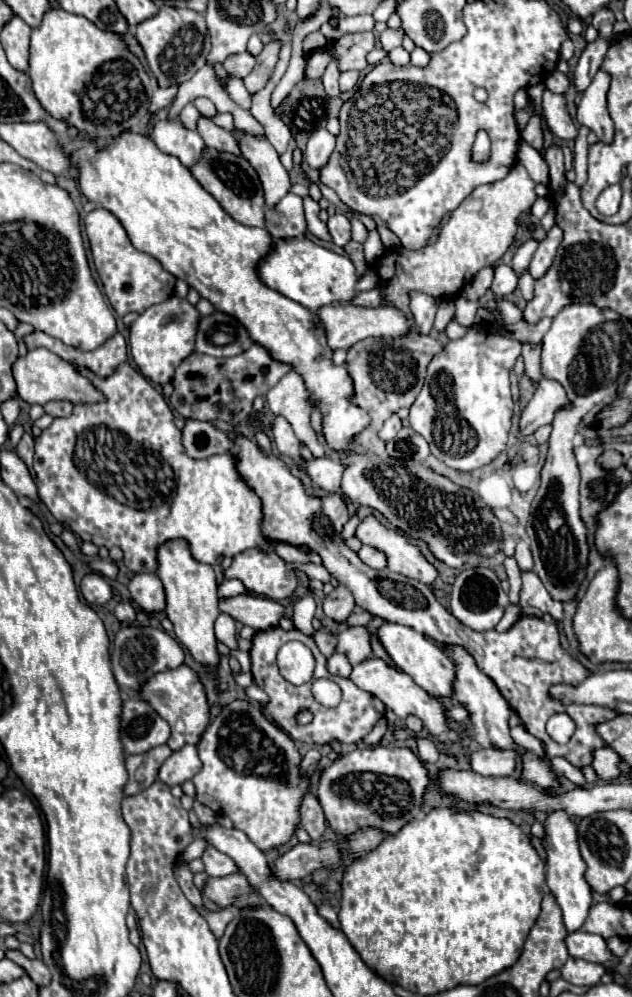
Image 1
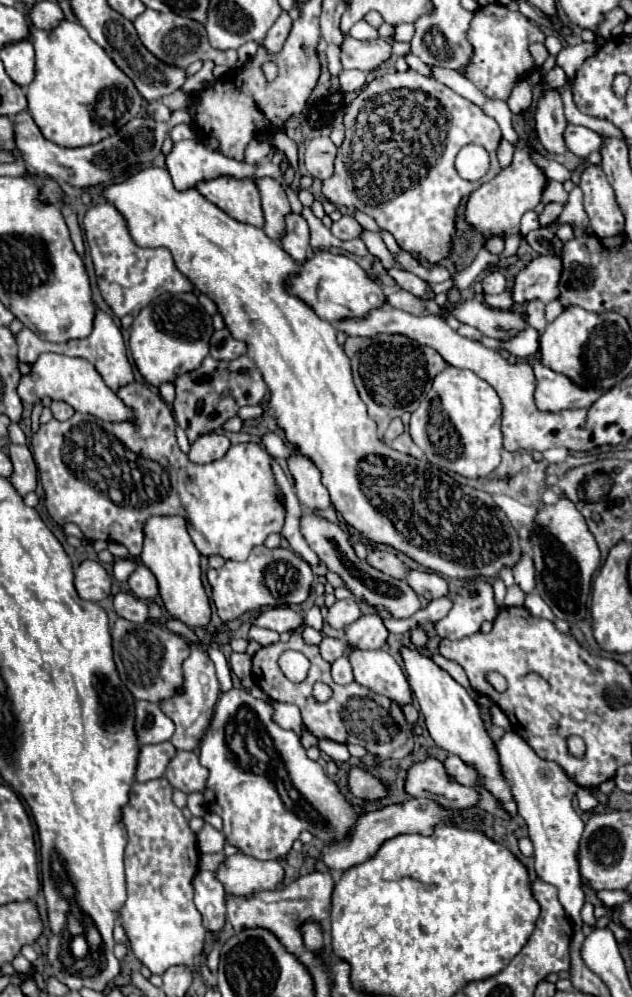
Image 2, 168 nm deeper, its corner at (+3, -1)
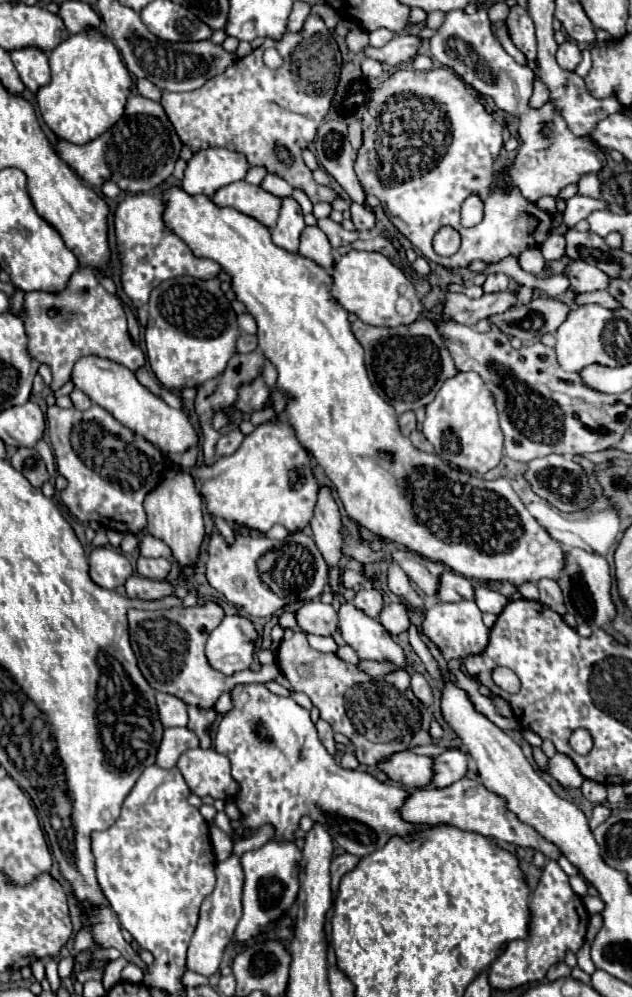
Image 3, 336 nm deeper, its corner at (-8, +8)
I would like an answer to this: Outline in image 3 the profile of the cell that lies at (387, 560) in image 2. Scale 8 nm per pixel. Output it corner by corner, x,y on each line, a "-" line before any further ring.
407,548
391,552
391,558
403,568
403,572
425,592
425,594
435,594
437,592
437,578
443,572
443,564
427,560

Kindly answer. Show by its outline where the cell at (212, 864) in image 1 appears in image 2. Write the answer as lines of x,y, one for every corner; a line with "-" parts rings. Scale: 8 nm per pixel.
236,853
226,857
226,861
218,867
216,877
224,883
226,891
236,895
236,897
250,897
256,891
272,891
278,889
278,885
284,879
284,869
278,861
260,861
256,857
244,855
244,853

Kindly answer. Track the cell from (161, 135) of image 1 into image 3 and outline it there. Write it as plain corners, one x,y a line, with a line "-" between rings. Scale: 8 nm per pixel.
209,146
195,152
187,162
181,186
191,196
213,196
221,186
243,180
249,168
251,166
247,166
247,158
243,158
243,154
235,154
233,150
219,146

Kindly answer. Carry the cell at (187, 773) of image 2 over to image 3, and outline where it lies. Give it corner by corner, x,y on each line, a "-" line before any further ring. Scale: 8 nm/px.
191,748
181,754
177,768
181,770
187,786
197,796
213,796
221,800
233,800
237,784
231,778
229,758
213,748

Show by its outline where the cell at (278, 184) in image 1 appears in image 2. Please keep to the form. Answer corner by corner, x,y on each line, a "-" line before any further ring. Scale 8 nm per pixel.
264,177
260,179
260,183
256,183
260,189
260,197
262,197
262,211
264,211
264,233
274,239
280,241
286,231
284,231
284,219
290,215
290,203
288,197
284,193
284,189
280,187
280,183
272,177

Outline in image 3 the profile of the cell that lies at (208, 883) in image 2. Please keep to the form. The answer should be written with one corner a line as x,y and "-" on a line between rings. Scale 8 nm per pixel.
231,854
231,858
227,858
223,862
217,862
215,874
217,874
217,886
215,886
213,894
209,894
205,898
205,902
201,904
199,924
197,924
197,930
195,930
193,938
191,938
189,952
187,952
187,970
203,974
203,976
211,976
211,974
215,974
219,970
223,950
225,950
227,942
233,938
235,926
239,924
239,918
243,916
243,912
241,912
243,868
241,868
239,856

